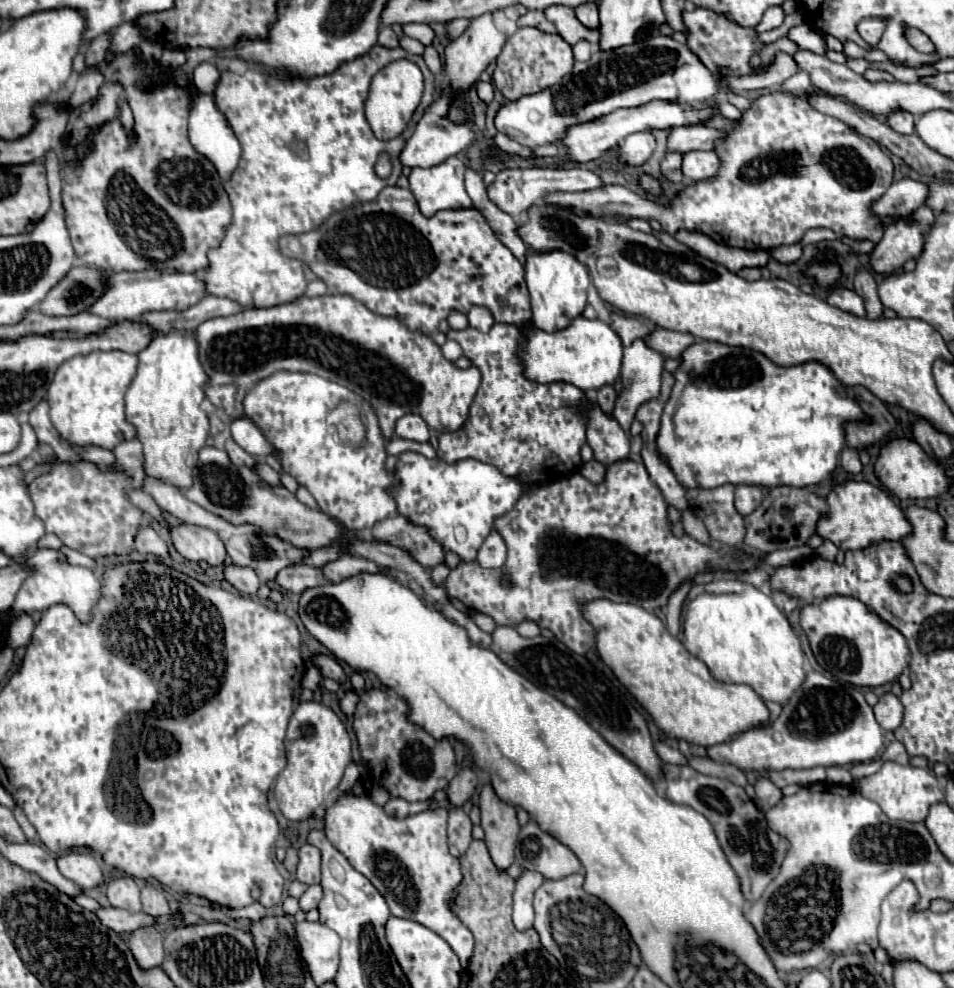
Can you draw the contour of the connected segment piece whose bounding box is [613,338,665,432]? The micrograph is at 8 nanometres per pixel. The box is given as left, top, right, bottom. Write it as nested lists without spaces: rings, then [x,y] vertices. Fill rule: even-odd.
[[[639,338],[635,340],[631,346],[627,346],[623,350],[623,364],[621,364],[621,382],[623,382],[623,390],[615,400],[615,408],[613,408],[613,416],[615,420],[621,424],[621,428],[625,432],[629,432],[631,422],[635,420],[637,408],[653,398],[659,396],[659,386],[661,386],[661,372],[663,372],[663,354],[655,352],[651,348],[645,346],[645,342]]]

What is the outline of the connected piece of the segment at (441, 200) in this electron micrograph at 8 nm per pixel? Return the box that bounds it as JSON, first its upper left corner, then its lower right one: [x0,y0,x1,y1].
[409,156,473,216]

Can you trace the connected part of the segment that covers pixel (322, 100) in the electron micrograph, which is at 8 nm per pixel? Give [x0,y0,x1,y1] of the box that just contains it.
[203,44,435,308]

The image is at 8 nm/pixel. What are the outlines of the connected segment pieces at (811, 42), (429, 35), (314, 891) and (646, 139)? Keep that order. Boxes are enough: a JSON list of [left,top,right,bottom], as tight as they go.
[[787,24,827,54],[403,24,433,46],[299,884,321,912],[621,132,655,166]]

